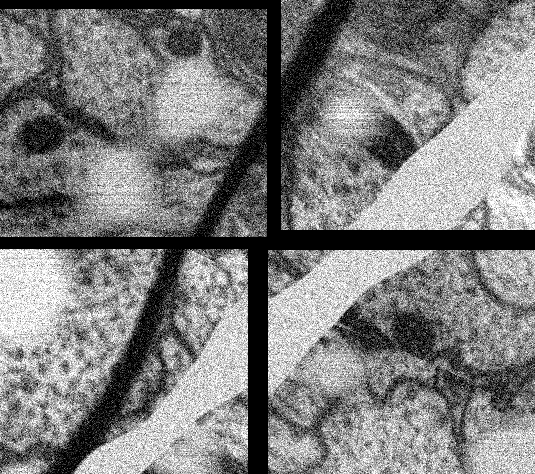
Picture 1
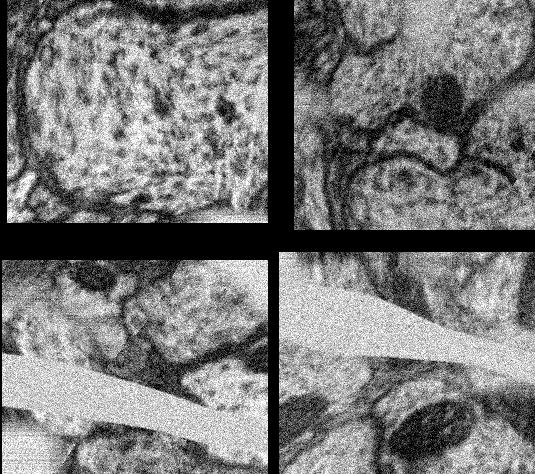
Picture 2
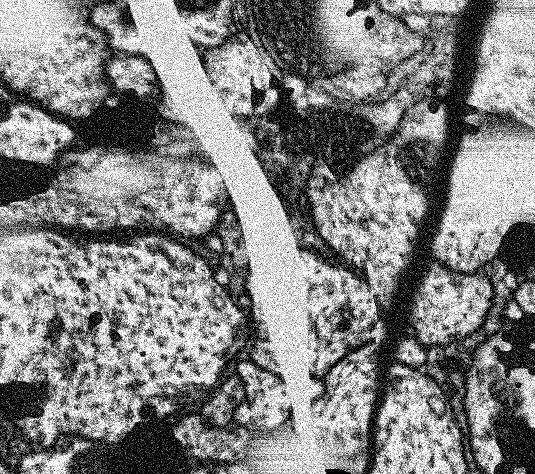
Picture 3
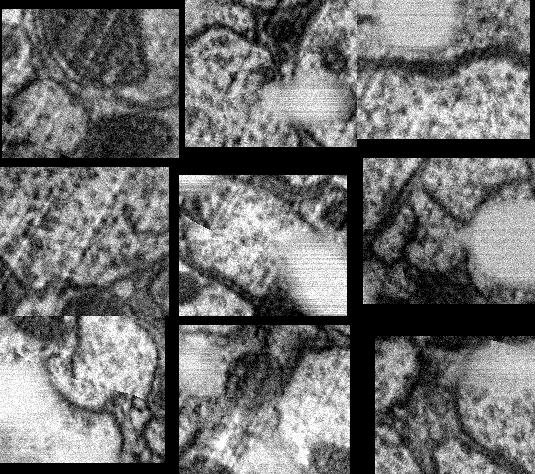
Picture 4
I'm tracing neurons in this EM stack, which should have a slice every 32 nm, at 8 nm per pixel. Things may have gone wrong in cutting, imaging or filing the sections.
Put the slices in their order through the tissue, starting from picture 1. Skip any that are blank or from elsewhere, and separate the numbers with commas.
1, 4, 3, 2

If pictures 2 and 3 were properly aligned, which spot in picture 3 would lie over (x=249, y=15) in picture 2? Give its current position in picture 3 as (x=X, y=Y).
(x=18, y=235)

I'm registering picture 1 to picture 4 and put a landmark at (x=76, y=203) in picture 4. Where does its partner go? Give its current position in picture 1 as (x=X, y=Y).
(x=60, y=365)

